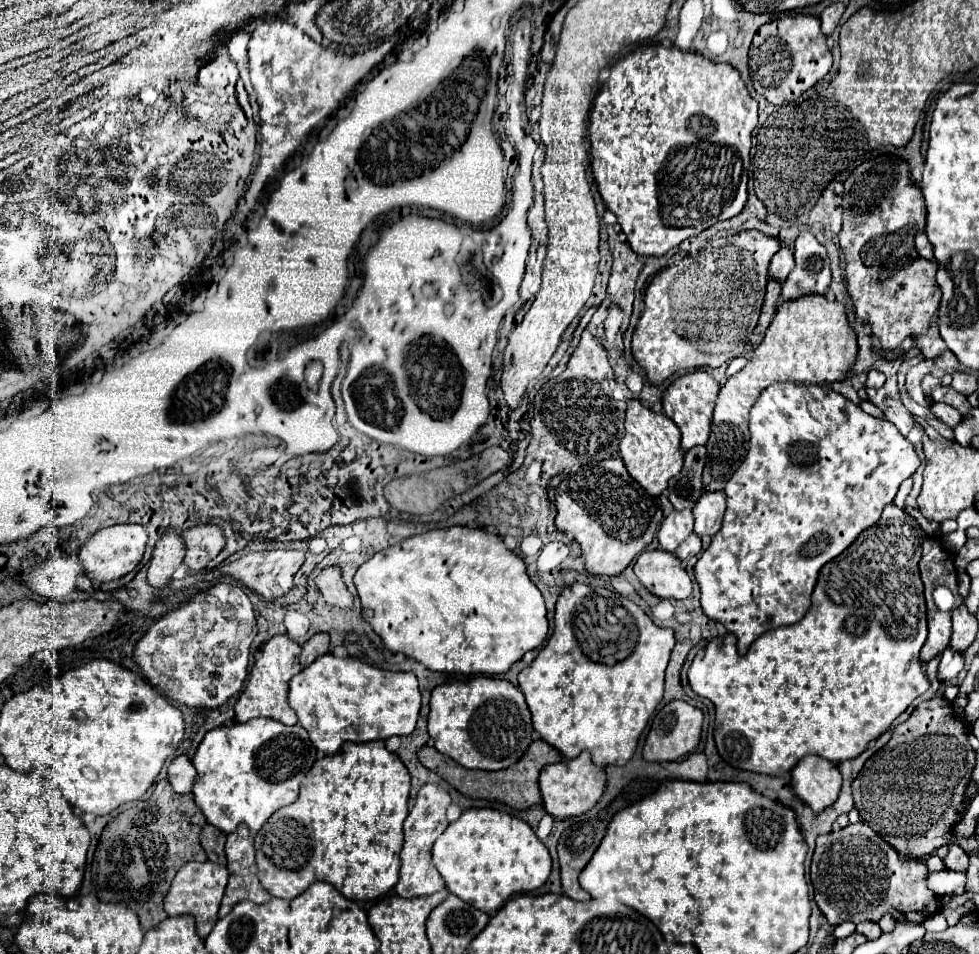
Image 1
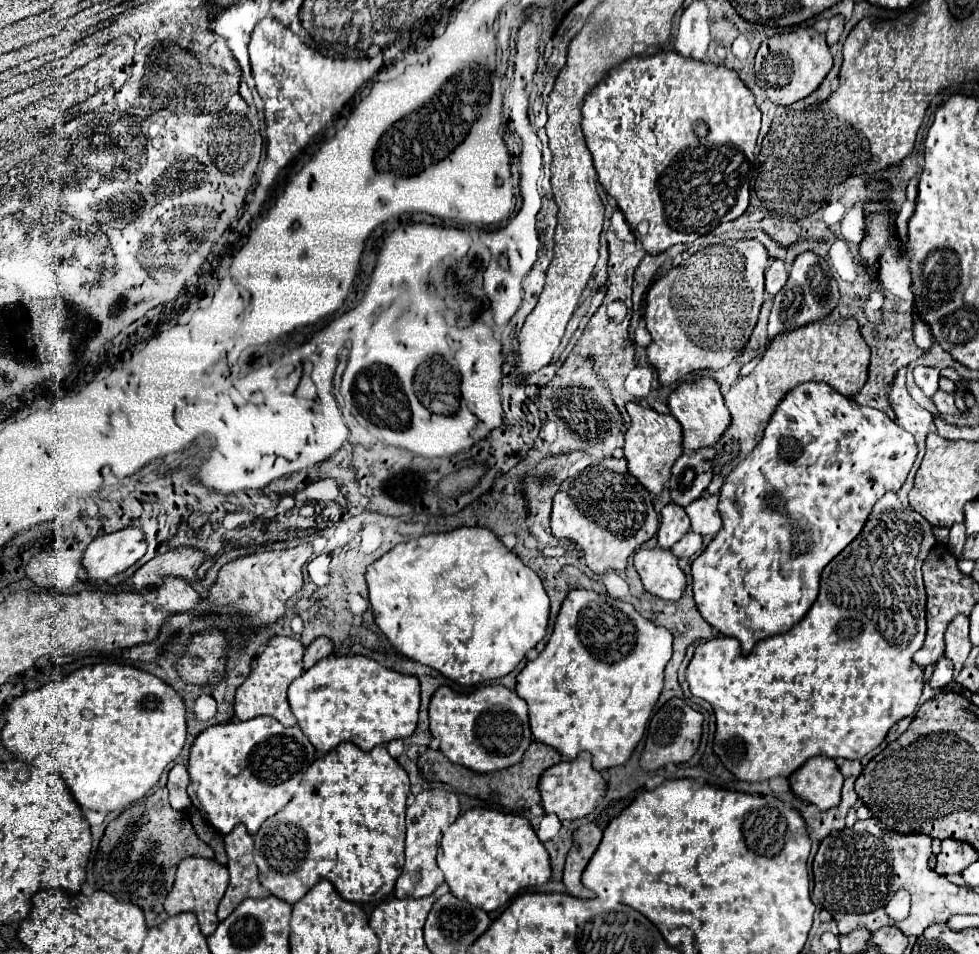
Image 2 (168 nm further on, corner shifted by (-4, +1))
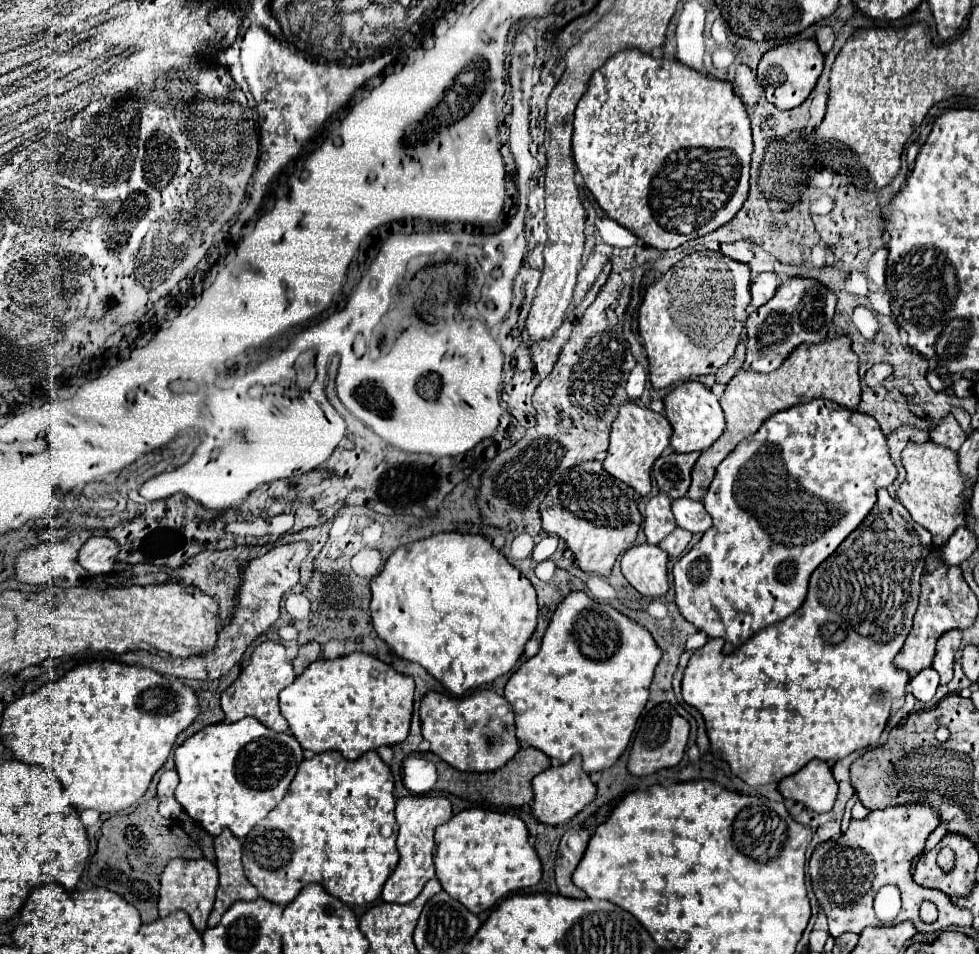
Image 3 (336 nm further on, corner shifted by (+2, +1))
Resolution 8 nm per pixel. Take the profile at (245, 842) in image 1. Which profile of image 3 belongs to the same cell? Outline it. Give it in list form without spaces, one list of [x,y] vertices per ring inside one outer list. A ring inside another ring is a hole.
[[[224,828],[220,836],[214,838],[216,848],[216,866],[220,872],[220,886],[216,892],[216,904],[210,914],[208,926],[216,926],[226,912],[228,906],[232,906],[238,900],[256,900],[258,890],[248,882],[242,870],[242,844],[240,840]]]

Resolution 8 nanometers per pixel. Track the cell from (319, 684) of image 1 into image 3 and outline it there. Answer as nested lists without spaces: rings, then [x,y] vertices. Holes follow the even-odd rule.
[[[368,654],[316,660],[280,692],[280,710],[302,748],[316,754],[340,750],[348,760],[356,760],[368,750],[406,740],[412,704],[414,680]]]

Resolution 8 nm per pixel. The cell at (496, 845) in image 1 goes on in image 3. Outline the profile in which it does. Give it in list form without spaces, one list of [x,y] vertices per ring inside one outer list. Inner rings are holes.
[[[466,808],[442,824],[436,834],[436,878],[442,888],[460,900],[470,912],[484,912],[494,908],[504,896],[520,888],[536,886],[542,878],[542,864],[536,850],[528,842],[530,834],[518,816]]]

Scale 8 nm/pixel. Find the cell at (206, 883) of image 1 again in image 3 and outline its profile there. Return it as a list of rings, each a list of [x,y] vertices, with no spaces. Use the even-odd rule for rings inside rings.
[[[176,858],[176,860],[170,860],[170,864],[164,868],[160,882],[162,882],[160,898],[158,898],[160,916],[164,918],[176,910],[184,910],[190,916],[192,926],[196,930],[200,930],[200,932],[206,930],[206,922],[208,922],[210,912],[212,912],[214,896],[218,890],[218,868],[206,858],[200,858],[200,860]]]

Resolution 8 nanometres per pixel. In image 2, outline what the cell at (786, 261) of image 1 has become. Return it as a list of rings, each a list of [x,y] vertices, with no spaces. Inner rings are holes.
[[[770,260],[764,272],[764,278],[766,278],[764,290],[770,296],[776,296],[776,292],[780,292],[788,280],[788,266],[782,260]]]

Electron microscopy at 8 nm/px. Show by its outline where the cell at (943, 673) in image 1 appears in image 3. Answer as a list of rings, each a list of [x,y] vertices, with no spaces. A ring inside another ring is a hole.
[[[924,668],[922,672],[918,672],[912,680],[910,680],[910,686],[912,686],[912,694],[922,700],[922,702],[928,702],[934,694],[936,694],[936,688],[940,684],[940,676],[934,668]]]

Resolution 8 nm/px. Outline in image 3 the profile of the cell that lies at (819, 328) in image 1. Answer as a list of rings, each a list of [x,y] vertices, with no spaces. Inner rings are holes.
[[[848,336],[838,338],[826,338],[820,344],[800,344],[794,348],[784,360],[780,368],[768,374],[752,372],[752,370],[740,370],[728,384],[724,394],[720,396],[722,410],[726,414],[726,430],[712,444],[712,448],[704,450],[694,464],[692,470],[692,486],[688,490],[688,498],[702,500],[710,488],[710,482],[714,478],[716,466],[746,438],[754,436],[762,422],[772,416],[778,410],[786,410],[790,406],[810,402],[814,398],[826,398],[832,400],[844,408],[856,408],[860,402],[860,376],[858,376],[858,356],[850,348]]]

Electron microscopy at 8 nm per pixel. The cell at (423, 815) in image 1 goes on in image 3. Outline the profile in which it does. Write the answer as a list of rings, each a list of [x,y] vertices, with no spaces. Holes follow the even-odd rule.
[[[406,796],[400,798],[396,804],[396,822],[400,826],[398,830],[398,852],[400,852],[400,862],[392,876],[386,880],[382,898],[386,902],[396,902],[396,904],[408,904],[412,902],[424,888],[424,884],[434,878],[434,830],[448,822],[452,816],[452,806],[450,800],[444,796]]]

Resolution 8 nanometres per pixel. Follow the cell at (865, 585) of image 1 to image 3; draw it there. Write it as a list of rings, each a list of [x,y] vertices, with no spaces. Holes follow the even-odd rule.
[[[886,488],[878,490],[878,500],[874,504],[874,508],[870,510],[870,514],[862,520],[862,524],[834,550],[834,554],[830,554],[812,574],[810,578],[810,590],[808,596],[804,600],[804,604],[800,606],[798,612],[794,612],[792,616],[788,616],[782,622],[776,622],[774,626],[768,626],[760,632],[756,632],[756,636],[752,636],[752,640],[748,644],[744,644],[744,648],[732,652],[732,654],[724,654],[722,652],[722,640],[718,638],[710,638],[702,648],[694,650],[686,670],[684,670],[684,678],[682,678],[682,696],[684,702],[698,708],[704,716],[706,722],[706,732],[710,738],[710,750],[712,754],[716,754],[718,758],[726,760],[730,764],[730,770],[742,778],[746,784],[750,786],[760,786],[760,784],[770,784],[770,782],[778,782],[794,772],[798,772],[800,768],[804,768],[812,758],[820,758],[820,760],[842,760],[844,756],[874,746],[882,734],[882,730],[886,728],[890,710],[892,710],[892,702],[896,698],[904,698],[906,696],[906,686],[910,682],[910,676],[906,670],[894,666],[894,656],[902,650],[910,630],[912,630],[912,620],[918,608],[918,592],[920,592],[920,574],[924,568],[924,560],[930,552],[932,540],[930,540],[930,532],[924,530],[920,524],[916,524],[912,520],[912,516],[908,514],[908,510],[902,506],[900,500],[892,498],[888,494]]]

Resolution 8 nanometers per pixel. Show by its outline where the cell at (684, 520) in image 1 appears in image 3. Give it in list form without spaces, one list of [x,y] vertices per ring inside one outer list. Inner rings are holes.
[[[662,492],[658,496],[652,496],[644,512],[644,532],[648,544],[660,544],[668,534],[674,532],[674,528],[676,520],[670,510],[670,498],[664,496]]]

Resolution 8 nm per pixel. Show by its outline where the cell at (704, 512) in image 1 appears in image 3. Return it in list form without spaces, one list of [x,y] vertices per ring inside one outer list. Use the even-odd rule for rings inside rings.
[[[684,496],[672,502],[672,512],[676,516],[676,524],[692,534],[696,532],[704,534],[708,528],[712,528],[712,518],[706,512],[702,502],[696,502]]]

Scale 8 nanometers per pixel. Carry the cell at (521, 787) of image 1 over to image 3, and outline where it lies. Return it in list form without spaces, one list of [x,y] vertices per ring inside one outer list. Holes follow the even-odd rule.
[[[520,748],[516,752],[516,756],[504,768],[498,768],[496,772],[482,772],[482,774],[460,772],[460,770],[452,768],[450,764],[446,764],[444,760],[440,760],[432,752],[426,756],[432,758],[438,768],[438,782],[434,786],[436,790],[450,792],[464,800],[476,802],[480,806],[492,806],[492,808],[520,808],[520,806],[528,804],[532,800],[532,786],[530,786],[532,778],[550,766],[550,758],[544,752],[534,750],[534,748]]]

